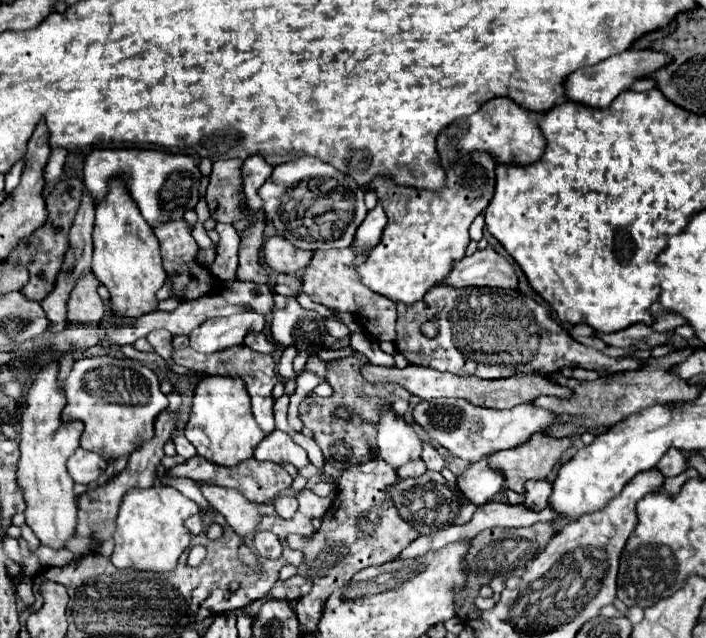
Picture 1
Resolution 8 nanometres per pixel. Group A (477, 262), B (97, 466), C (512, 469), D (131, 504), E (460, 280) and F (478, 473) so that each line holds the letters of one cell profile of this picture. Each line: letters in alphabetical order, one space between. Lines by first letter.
A E
B
C
D
F

